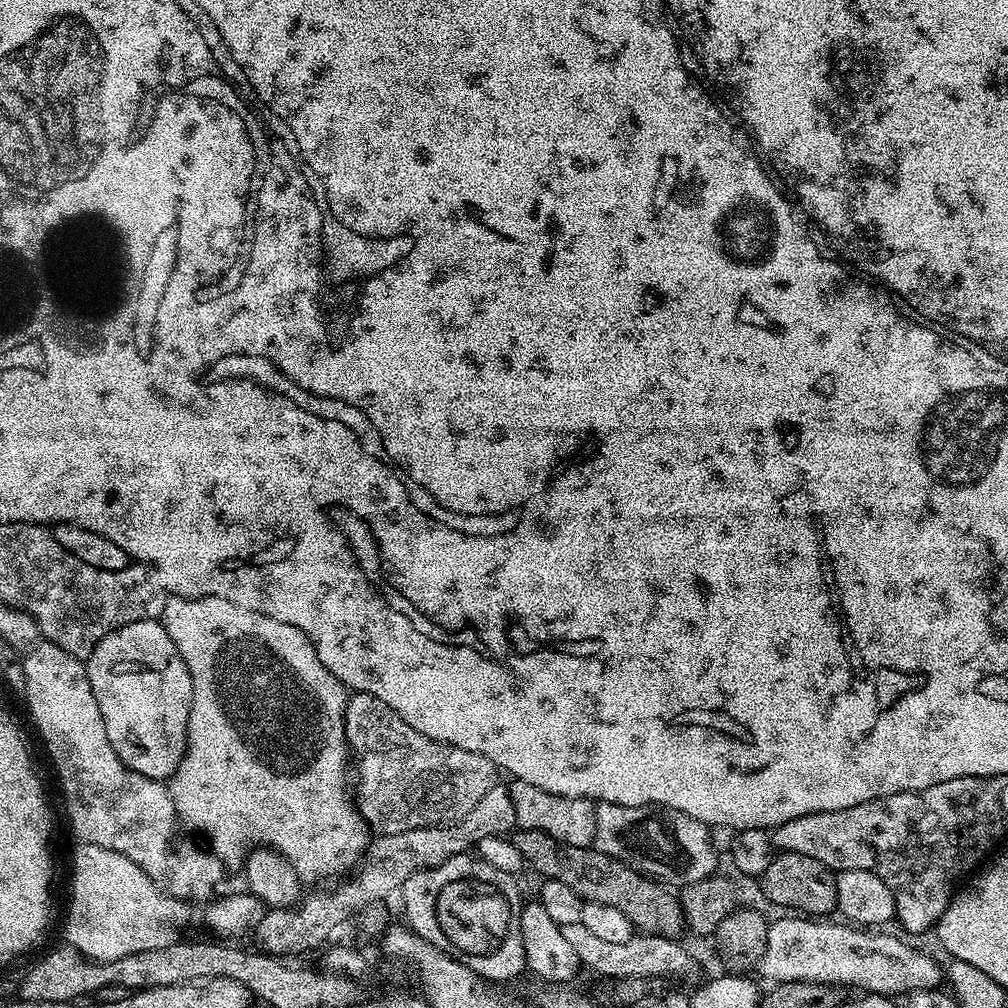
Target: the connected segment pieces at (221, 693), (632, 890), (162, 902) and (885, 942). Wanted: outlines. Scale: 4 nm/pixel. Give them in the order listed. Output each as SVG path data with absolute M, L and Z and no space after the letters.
M169 595L162 623L166 634L178 646L178 654L182 654L182 662L186 662L186 670L190 670L192 679L192 705L188 719L188 742L184 750L184 757L178 770L167 781L172 801L176 807L176 814L181 825L197 828L205 836L207 847L229 869L239 869L244 859L253 848L272 848L281 852L294 866L301 881L324 880L327 876L343 877L351 873L363 861L370 843L370 829L368 823L360 817L359 811L350 799L350 788L344 785L344 775L350 772L350 749L348 740L344 737L344 711L348 705L349 693L344 683L318 658L316 648L308 641L306 634L298 630L298 626L286 626L286 622L278 622L266 614L258 614L254 610L246 610L242 606L234 606L234 602L226 602L226 598L217 596L173 596Z
M538 830L517 831L514 842L522 854L525 865L529 869L533 868L540 878L557 880L570 886L570 890L574 890L574 894L578 894L585 902L589 900L602 902L602 906L613 904L617 910L622 910L622 914L626 914L626 918L630 918L630 922L641 933L649 936L665 936L671 940L685 935L684 915L679 895L661 881L635 872L620 860L602 854L595 846L579 848L560 844Z
M83 842L72 852L72 901L64 936L69 945L101 964L164 947L172 932L177 901L165 894L130 858Z
M784 914L781 920L767 925L766 948L760 955L758 972L768 979L768 982L822 982L847 986L849 989L861 988L859 991L874 996L900 998L914 990L940 988L942 984L942 968L935 964L924 952L911 948L904 940L896 936L887 936L884 930L865 930L848 922L831 924L828 918L805 918L800 914Z

